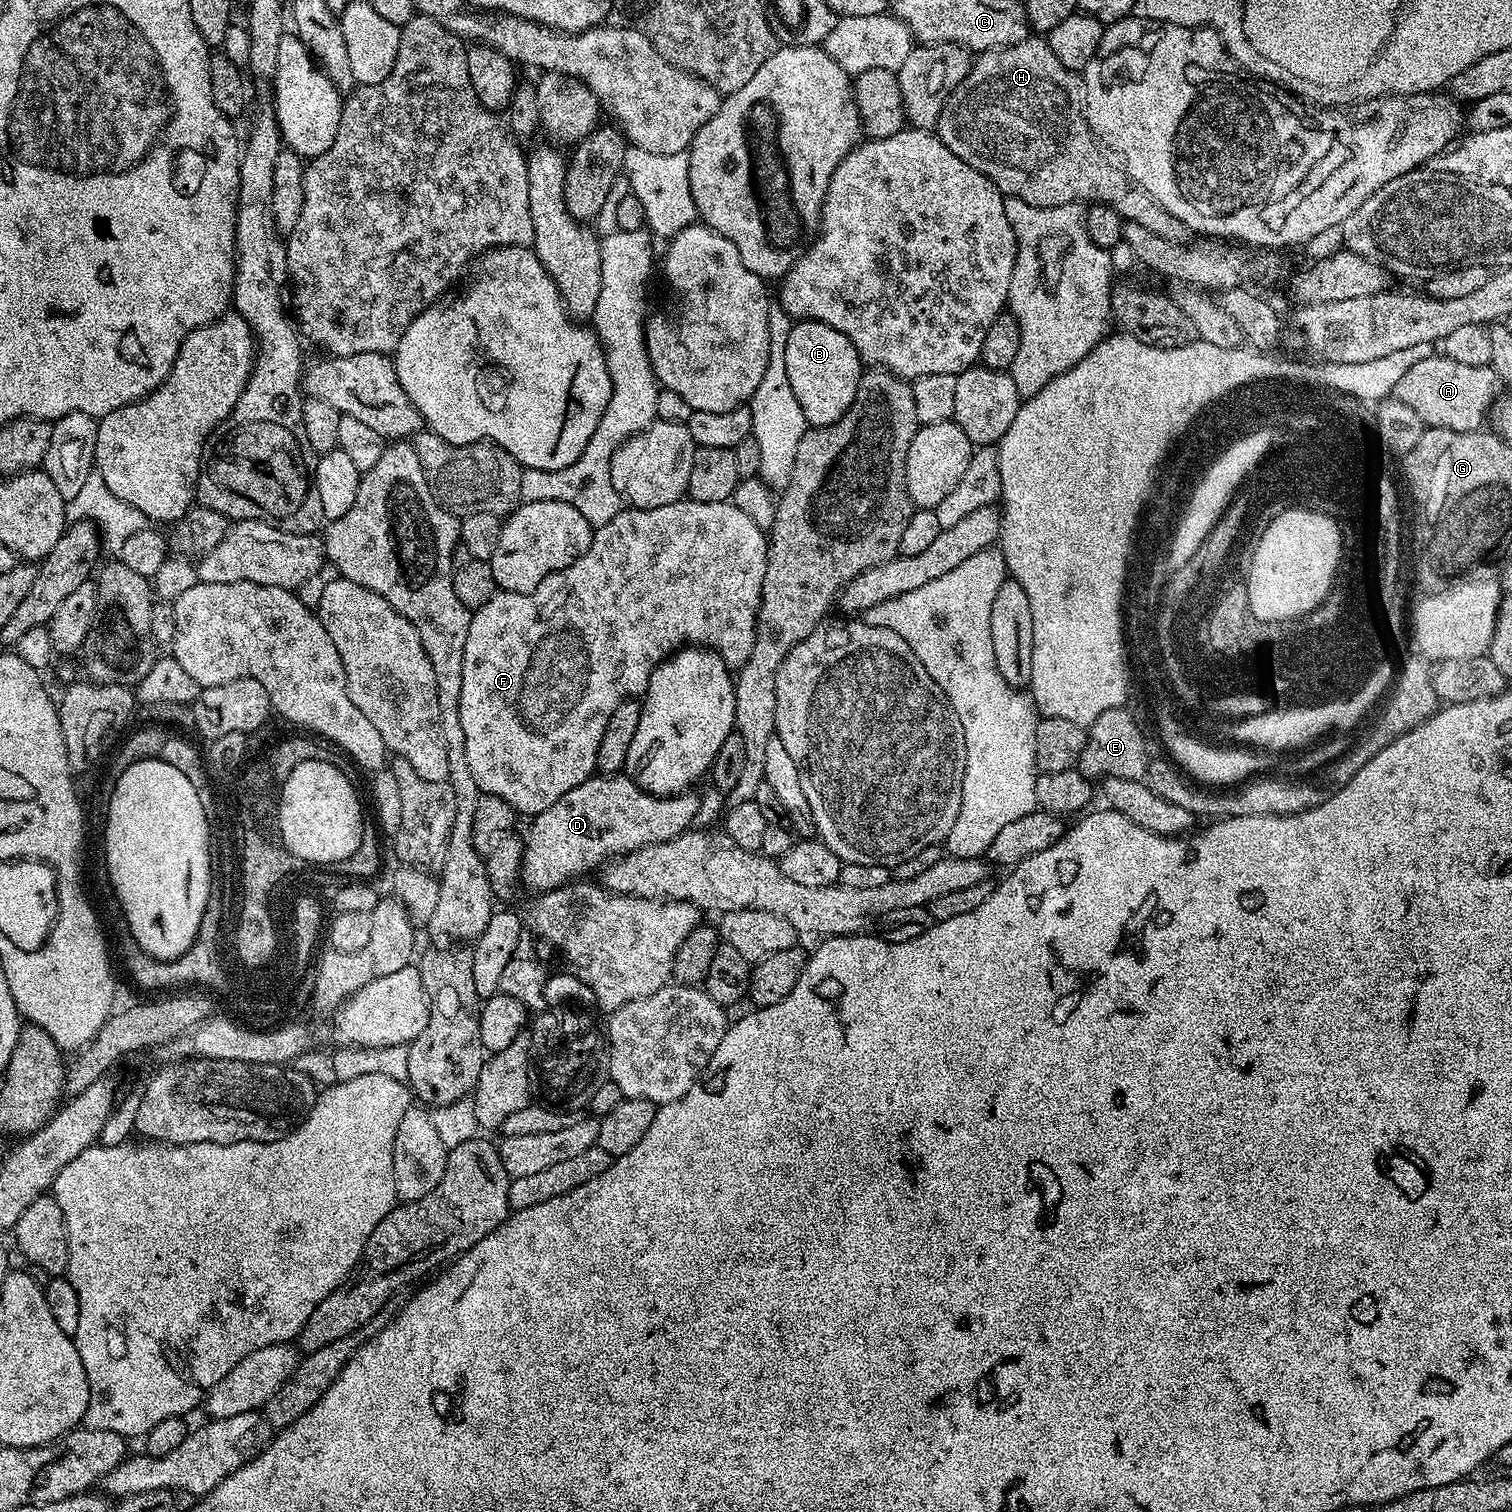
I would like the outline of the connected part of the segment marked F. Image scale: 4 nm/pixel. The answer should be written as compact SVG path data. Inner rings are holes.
M682 499L678 502L670 502L670 506L658 506L657 508L634 508L625 507L614 518L610 518L610 522L599 525L592 533L592 544L588 547L588 552L582 554L570 566L566 566L562 570L558 570L554 574L550 574L544 579L539 586L532 592L506 592L497 591L496 595L490 598L490 602L486 602L481 608L472 612L472 621L470 622L470 630L466 634L466 646L464 647L464 665L462 666L462 698L460 699L460 717L462 718L462 734L466 734L466 762L470 766L470 774L474 774L474 782L483 794L494 794L498 798L502 798L502 802L510 802L510 806L517 814L526 814L525 817L531 818L537 816L542 810L550 810L550 806L554 806L554 802L558 802L558 798L562 798L562 794L570 794L570 790L574 790L574 786L578 786L582 782L592 779L597 771L596 755L598 754L598 742L602 742L602 730L606 730L606 722L610 722L610 714L614 714L614 710L618 710L618 706L623 700L643 697L645 690L648 689L650 678L654 674L654 670L663 660L668 659L673 652L685 646L699 646L709 650L715 650L722 659L728 663L729 669L738 670L746 662L746 658L750 658L750 650L754 650L754 642L756 641L756 619L758 618L758 610L760 609L760 599L762 598L762 578L766 578L766 558L768 557L768 537L765 529L760 528L753 518L744 513L733 502L698 502L697 500Z

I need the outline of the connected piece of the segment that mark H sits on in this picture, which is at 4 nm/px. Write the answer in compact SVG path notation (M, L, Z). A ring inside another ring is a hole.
M1029 38L1009 48L992 48L972 61L972 69L948 95L934 129L935 135L962 162L974 166L1005 197L1013 196L1036 207L1066 206L1067 203L1108 204L1125 222L1146 226L1160 238L1185 239L1190 229L1174 218L1162 202L1158 202L1138 182L1128 177L1119 163L1111 164L1096 135L1090 130L1084 114L1084 77L1066 70L1050 50L1047 39Z

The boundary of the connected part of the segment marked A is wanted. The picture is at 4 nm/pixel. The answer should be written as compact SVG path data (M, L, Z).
M1435 354L1417 362L1399 379L1394 391L1401 400L1422 418L1428 428L1445 428L1474 432L1485 423L1490 409L1502 392L1502 384L1491 366L1465 366L1454 358Z

